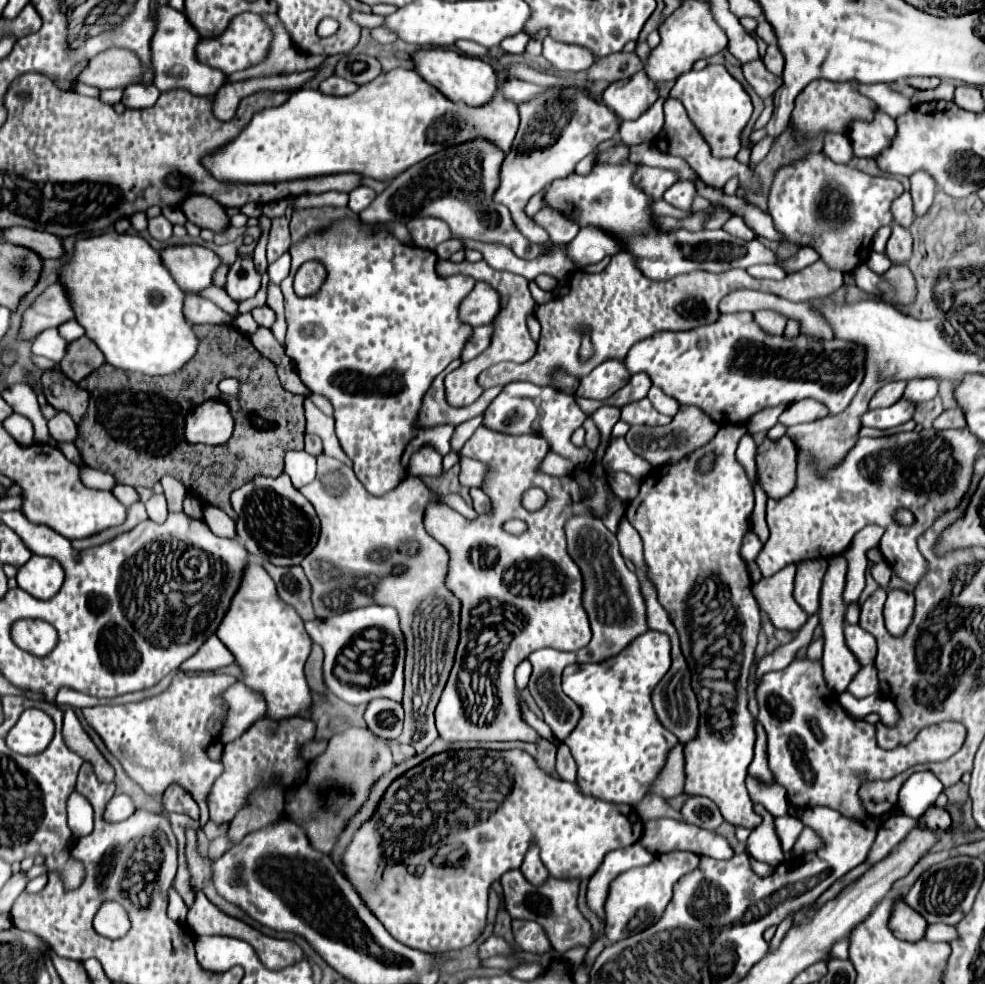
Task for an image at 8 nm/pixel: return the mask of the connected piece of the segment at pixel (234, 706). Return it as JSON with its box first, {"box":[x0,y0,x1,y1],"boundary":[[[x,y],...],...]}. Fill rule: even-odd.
{"box":[220,681,266,743],"boundary":[[[242,681],[232,683],[224,691],[224,703],[228,705],[228,715],[224,715],[224,731],[220,733],[220,743],[234,741],[240,737],[254,721],[266,715],[266,703],[256,695],[256,691],[244,687]]]}

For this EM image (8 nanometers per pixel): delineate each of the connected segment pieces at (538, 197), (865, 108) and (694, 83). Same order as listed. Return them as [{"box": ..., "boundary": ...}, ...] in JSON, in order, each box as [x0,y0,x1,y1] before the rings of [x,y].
[{"box":[526,191,544,217],"boundary":[[[544,191],[536,193],[536,195],[528,201],[528,205],[526,205],[526,213],[532,217],[532,215],[536,215],[542,207],[544,207]]]},{"box":[792,81,876,137],"boundary":[[[812,81],[810,85],[806,85],[806,89],[796,97],[796,107],[792,111],[792,123],[794,129],[800,137],[814,137],[818,133],[826,133],[826,131],[834,131],[834,133],[846,133],[850,121],[854,119],[864,119],[870,121],[874,111],[876,111],[876,103],[872,103],[868,97],[860,95],[856,91],[856,81],[848,81],[848,83],[832,83],[832,81]]]},{"box":[670,65,752,157],"boundary":[[[706,65],[702,71],[688,71],[676,79],[670,97],[680,99],[692,123],[700,129],[702,137],[716,157],[736,157],[742,147],[742,131],[752,115],[752,103],[744,87],[732,79],[722,65]]]}]

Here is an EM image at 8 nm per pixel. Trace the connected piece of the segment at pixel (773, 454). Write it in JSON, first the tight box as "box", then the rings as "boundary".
{"box":[756,437,796,499],"boundary":[[[768,437],[756,449],[756,479],[770,499],[780,499],[796,483],[796,445],[790,437],[770,441]]]}

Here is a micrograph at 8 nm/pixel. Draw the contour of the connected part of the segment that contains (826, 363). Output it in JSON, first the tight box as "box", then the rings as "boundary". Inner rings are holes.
{"box":[624,313,864,426],"boundary":[[[724,313],[720,315],[720,319],[712,325],[704,325],[704,327],[696,327],[692,331],[658,331],[656,335],[636,343],[632,347],[632,351],[628,351],[628,359],[624,359],[624,365],[630,373],[646,373],[652,381],[652,385],[660,387],[666,395],[674,397],[680,405],[696,405],[700,407],[708,417],[712,417],[712,421],[716,421],[718,425],[725,426],[728,424],[742,424],[747,422],[754,414],[767,407],[773,407],[777,405],[790,405],[800,401],[800,395],[804,397],[810,397],[810,399],[816,399],[820,403],[824,403],[832,415],[844,411],[848,407],[848,403],[852,401],[854,393],[858,391],[862,379],[864,379],[864,347],[856,345],[856,343],[848,343],[848,341],[842,341],[842,339],[812,339],[812,337],[806,337],[806,335],[798,335],[798,337],[784,337],[784,335],[768,335],[766,331],[762,331],[762,327],[758,327],[758,323],[754,323],[754,315],[752,313]]]}

